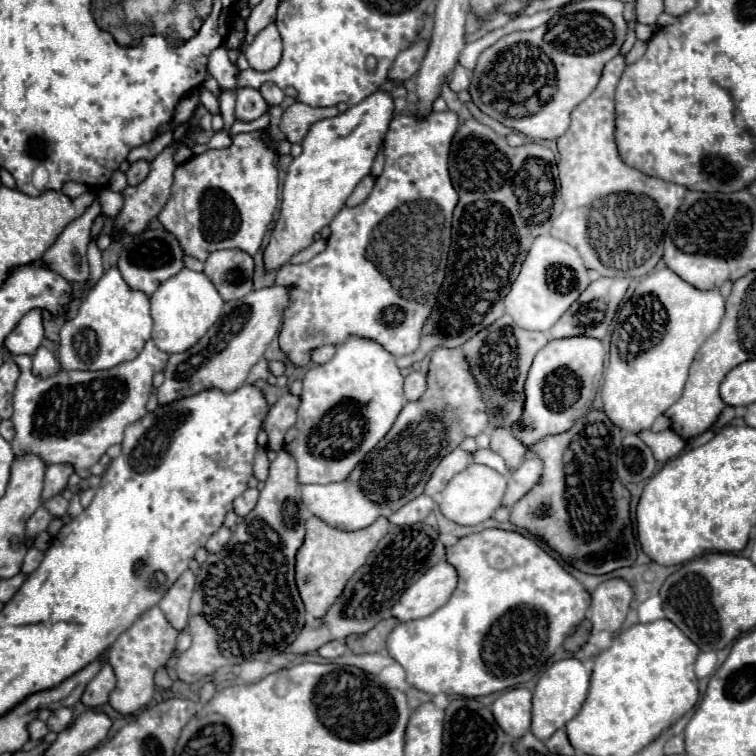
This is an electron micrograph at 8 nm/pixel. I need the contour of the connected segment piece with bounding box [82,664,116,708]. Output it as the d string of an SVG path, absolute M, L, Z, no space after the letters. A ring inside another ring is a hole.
M104 664L102 670L92 678L92 682L86 686L86 692L82 696L82 702L90 708L96 708L96 706L102 706L104 702L108 702L108 696L110 692L114 690L114 684L116 684L116 676L114 676L114 670L112 666Z

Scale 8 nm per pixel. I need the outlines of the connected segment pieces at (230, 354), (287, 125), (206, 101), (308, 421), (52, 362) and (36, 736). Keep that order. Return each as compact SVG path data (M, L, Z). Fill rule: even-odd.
M272 284L252 290L240 300L226 302L216 324L198 340L196 346L168 358L166 378L158 388L158 402L168 404L172 400L198 394L206 388L218 388L222 392L238 390L246 382L250 368L262 358L266 346L280 332L282 314L290 306L290 290L292 286Z
M294 102L282 116L280 122L280 130L286 134L286 138L296 144L302 142L302 138L306 136L306 132L310 130L310 126L318 120L336 116L338 110L336 108L312 108L308 104L302 102Z
M200 88L200 102L208 108L208 112L210 112L210 114L220 114L218 98L216 98L212 92L208 92L206 88Z
M348 338L342 342L332 360L320 366L312 366L304 376L302 404L298 408L296 424L286 432L284 450L292 454L298 466L298 482L300 484L330 484L342 482L354 470L354 466L388 434L400 410L406 404L404 396L404 376L396 366L396 356L392 356L384 346L372 342L370 338ZM378 402L378 412L374 416L372 406Z
M38 348L32 358L32 374L40 376L40 378L48 378L58 372L60 372L58 358L48 348Z
M32 720L28 724L28 734L30 734L30 740L42 740L48 734L48 728L42 720Z

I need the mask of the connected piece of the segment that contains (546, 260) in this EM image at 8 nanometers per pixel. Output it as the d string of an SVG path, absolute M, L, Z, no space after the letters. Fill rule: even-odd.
M538 236L528 250L526 260L522 262L522 270L516 282L504 298L504 312L512 316L516 326L524 330L546 332L578 300L588 284L588 270L584 268L576 248L552 236Z

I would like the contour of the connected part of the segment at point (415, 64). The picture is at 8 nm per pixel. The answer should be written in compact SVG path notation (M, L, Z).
M416 40L412 46L402 50L390 70L390 78L398 82L408 80L420 68L426 50L428 50L428 40Z

